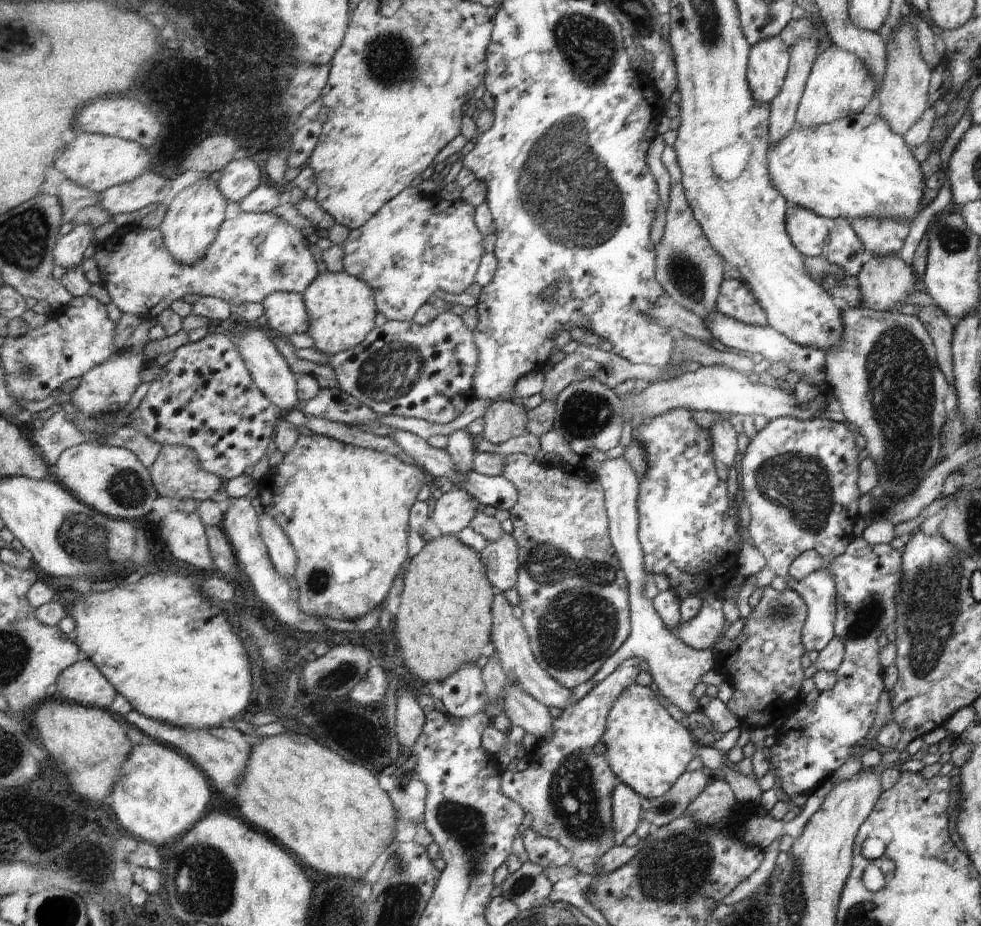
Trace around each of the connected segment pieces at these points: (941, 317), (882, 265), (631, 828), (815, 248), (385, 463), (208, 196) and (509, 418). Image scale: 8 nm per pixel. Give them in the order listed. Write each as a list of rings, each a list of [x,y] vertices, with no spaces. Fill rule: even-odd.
[[[934,302],[927,306],[918,306],[919,312],[916,318],[926,327],[930,338],[933,340],[938,368],[950,385],[955,383],[953,372],[953,356],[951,349],[954,326],[943,310],[940,310]]]
[[[886,254],[886,256],[871,256],[860,268],[857,284],[862,294],[862,307],[870,310],[891,311],[892,308],[906,302],[906,298],[913,290],[921,288],[920,281],[914,274],[914,269],[906,264],[900,255]]]
[[[620,781],[613,798],[614,830],[616,830],[618,846],[624,846],[628,836],[637,834],[643,819],[644,799],[642,794],[624,781]]]
[[[790,204],[786,209],[785,223],[786,232],[798,252],[803,256],[823,256],[829,234],[825,217],[810,209]]]
[[[314,433],[312,436],[301,434],[298,446],[285,455],[282,464],[272,467],[260,482],[258,502],[262,510],[265,510],[284,530],[289,534],[290,540],[297,547],[301,565],[298,566],[297,580],[302,589],[302,601],[300,606],[306,614],[320,618],[336,618],[336,620],[360,620],[368,616],[370,612],[378,610],[386,598],[390,596],[390,590],[396,584],[396,578],[400,576],[404,562],[410,556],[410,512],[412,506],[418,502],[418,496],[426,484],[432,483],[431,475],[420,465],[412,465],[408,458],[398,458],[393,454],[383,453],[379,450],[351,445],[335,438],[322,436]],[[338,572],[348,572],[350,578],[346,582],[336,582]]]
[[[209,177],[197,180],[178,193],[170,202],[165,220],[159,227],[170,252],[183,264],[199,263],[202,258],[206,258],[210,246],[218,240],[218,234],[226,222],[226,210],[230,201],[219,182],[214,182]]]
[[[496,401],[488,414],[484,416],[486,420],[486,430],[482,438],[495,445],[502,445],[513,438],[520,438],[527,433],[528,412],[524,403],[516,404],[514,401]]]

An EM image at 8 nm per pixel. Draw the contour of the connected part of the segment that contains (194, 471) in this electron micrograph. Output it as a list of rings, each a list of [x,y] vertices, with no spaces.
[[[165,446],[158,462],[150,470],[153,471],[153,480],[162,494],[161,498],[180,498],[180,500],[192,498],[203,502],[214,498],[214,494],[225,489],[226,485],[225,479],[202,466],[198,450],[192,450],[190,446]]]

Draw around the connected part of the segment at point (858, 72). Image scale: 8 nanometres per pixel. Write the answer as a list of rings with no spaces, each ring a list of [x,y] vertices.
[[[831,43],[814,60],[798,103],[796,121],[802,128],[814,128],[814,126],[822,126],[852,114],[872,110],[878,87],[876,78],[868,74],[866,66],[862,66],[862,62],[858,62],[854,54]]]

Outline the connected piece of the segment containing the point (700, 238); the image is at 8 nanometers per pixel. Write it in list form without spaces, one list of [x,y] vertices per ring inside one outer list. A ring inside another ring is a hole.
[[[683,182],[674,183],[667,210],[667,222],[662,242],[658,249],[658,280],[672,294],[675,303],[704,318],[717,311],[716,298],[720,294],[720,284],[724,280],[722,256],[712,248],[710,240],[698,224],[694,209],[688,200]]]

